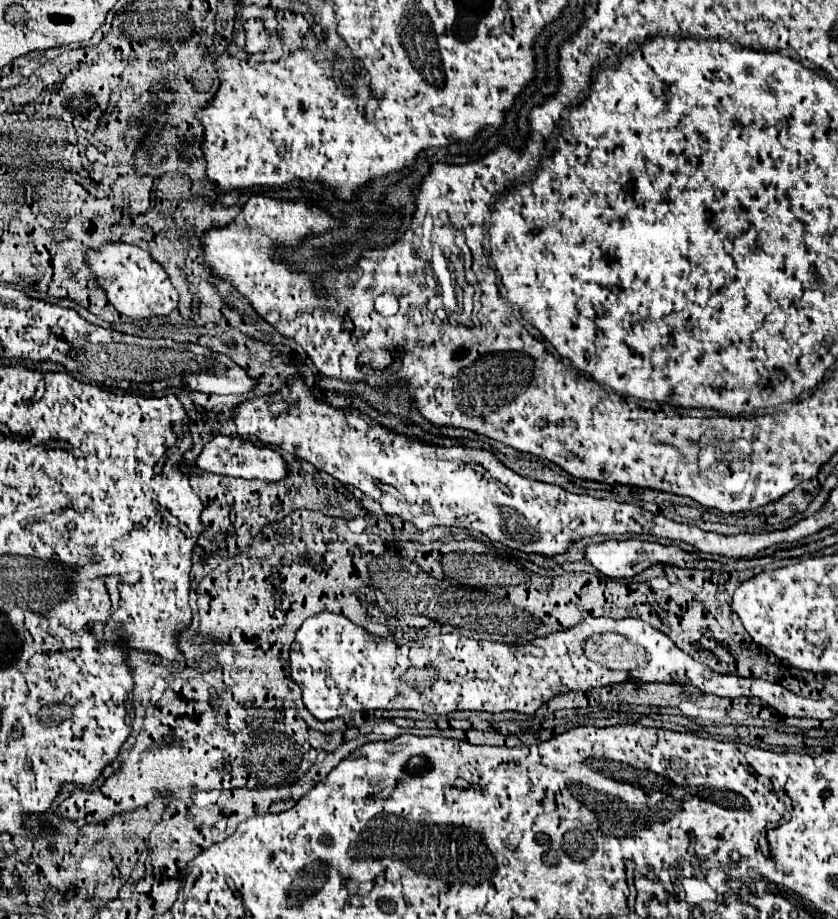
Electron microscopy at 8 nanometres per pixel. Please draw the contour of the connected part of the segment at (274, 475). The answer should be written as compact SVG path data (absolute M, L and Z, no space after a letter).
M214 437L196 459L196 467L216 475L230 475L230 477L244 477L244 479L264 479L264 481L280 481L286 475L286 463L278 451L270 447L256 447L250 441L238 437Z

